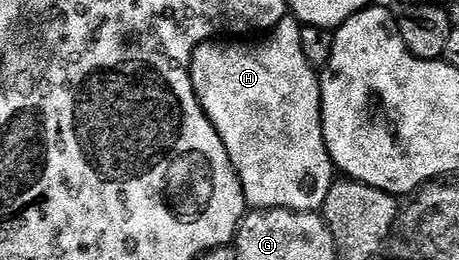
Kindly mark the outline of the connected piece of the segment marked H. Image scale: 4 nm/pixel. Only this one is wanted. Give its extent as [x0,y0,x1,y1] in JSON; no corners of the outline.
[192,18,334,212]

